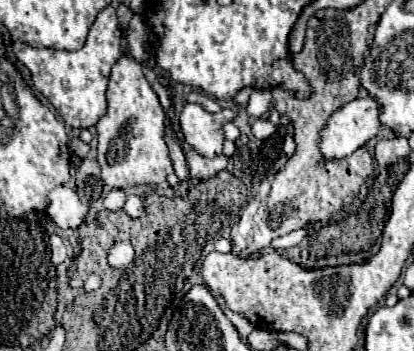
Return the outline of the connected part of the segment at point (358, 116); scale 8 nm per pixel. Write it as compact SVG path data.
M360 97L354 99L350 103L346 103L344 107L340 107L338 111L334 111L330 115L330 119L326 121L324 129L320 131L320 141L318 141L318 149L322 159L330 161L330 159L344 159L348 155L352 155L356 149L360 149L368 139L376 137L380 121L378 121L378 103L372 97Z

